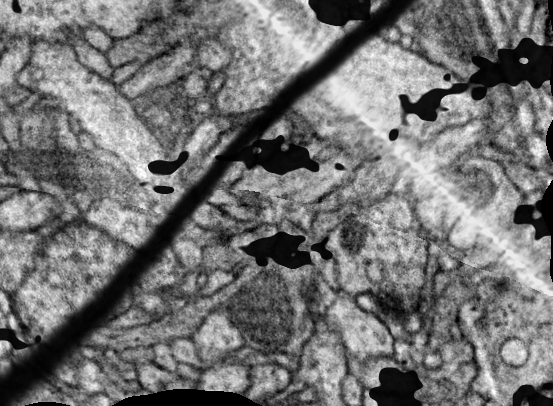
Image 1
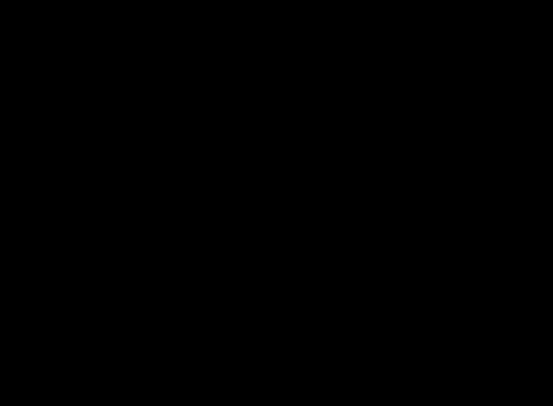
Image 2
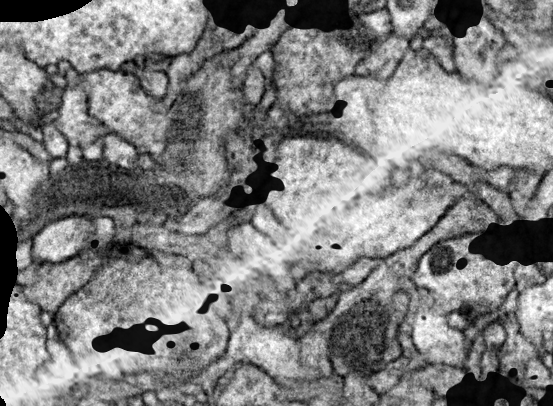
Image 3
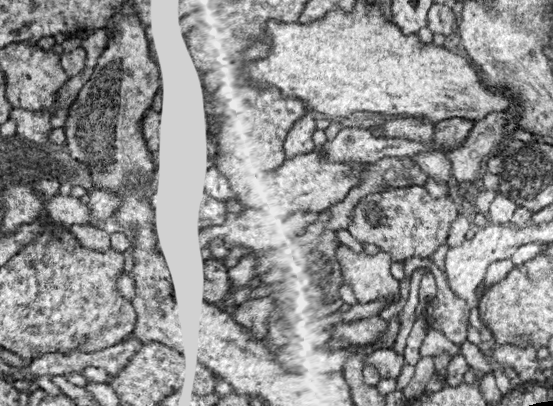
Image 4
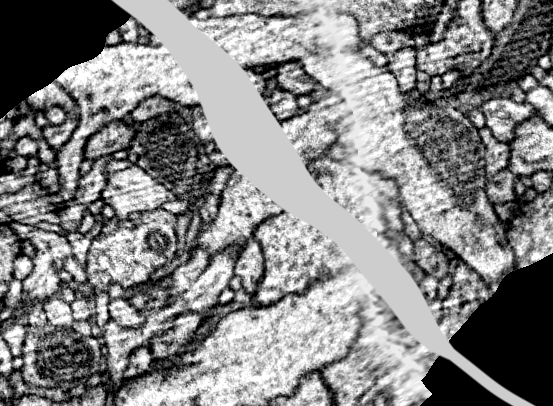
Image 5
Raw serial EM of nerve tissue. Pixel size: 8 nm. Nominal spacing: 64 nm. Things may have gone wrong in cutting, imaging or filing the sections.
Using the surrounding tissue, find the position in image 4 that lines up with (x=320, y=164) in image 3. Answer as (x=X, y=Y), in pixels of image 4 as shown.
(x=256, y=112)

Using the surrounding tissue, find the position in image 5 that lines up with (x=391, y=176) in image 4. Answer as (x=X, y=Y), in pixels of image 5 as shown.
(x=159, y=287)

